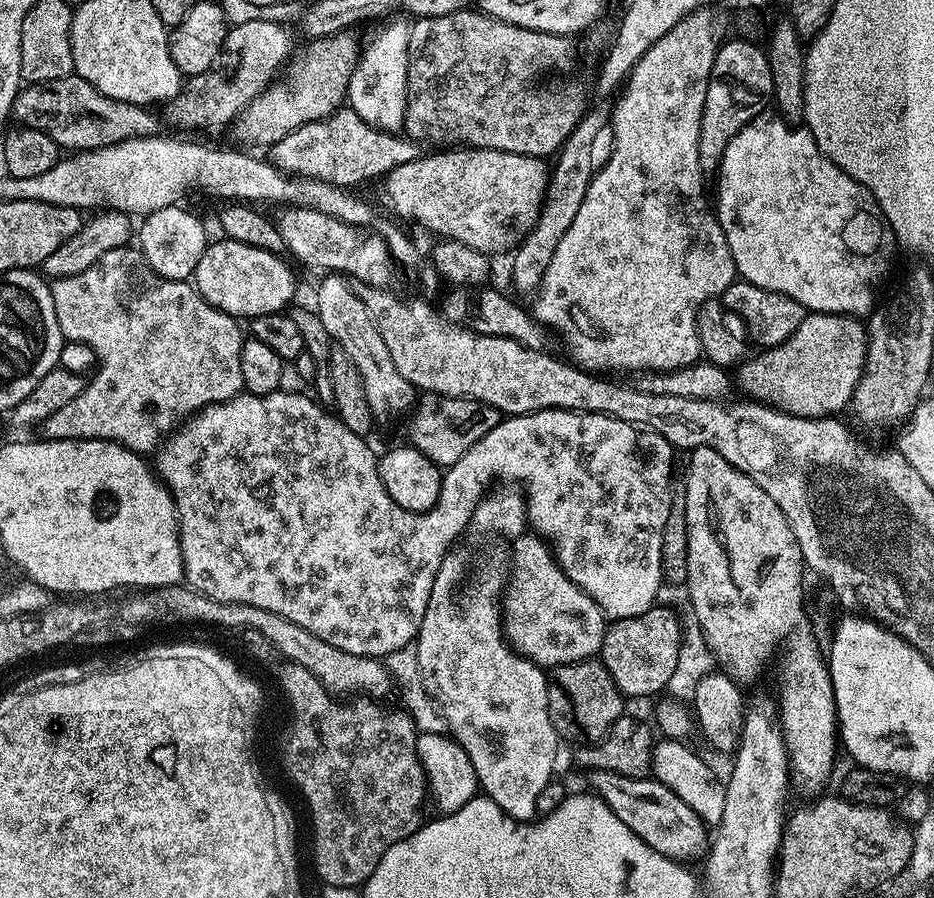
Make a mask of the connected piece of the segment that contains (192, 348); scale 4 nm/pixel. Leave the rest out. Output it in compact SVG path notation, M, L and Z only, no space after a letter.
M131 247L115 248L106 254L102 254L99 263L92 268L82 270L73 276L62 276L51 281L50 287L54 298L54 314L58 318L60 335L65 341L77 340L83 344L89 344L96 351L97 365L91 373L90 379L81 387L78 398L74 398L66 406L62 406L55 414L48 417L42 425L43 435L49 440L109 440L115 444L120 444L128 448L131 452L141 454L155 453L160 447L162 438L177 427L178 422L197 413L207 404L220 404L223 400L229 400L239 396L243 387L242 364L240 362L240 351L244 345L237 317L228 316L224 312L218 311L214 306L210 306L191 283L182 280L167 280L152 271L144 263L139 251Z

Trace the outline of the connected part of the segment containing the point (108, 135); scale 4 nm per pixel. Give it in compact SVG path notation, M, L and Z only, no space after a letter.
M73 74L21 87L16 94L14 120L17 125L50 134L50 138L54 138L61 149L84 152L92 148L114 146L127 139L161 135L161 117L154 116L152 112L151 107L110 98L90 86L90 82Z

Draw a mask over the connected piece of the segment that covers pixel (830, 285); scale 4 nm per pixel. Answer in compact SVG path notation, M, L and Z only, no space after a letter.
M761 114L752 120L726 146L720 159L720 167L715 169L716 200L714 196L714 211L716 221L726 234L726 242L730 246L730 254L734 258L736 275L739 279L750 282L754 286L762 286L762 290L774 290L778 294L786 294L794 298L809 313L825 312L835 316L854 316L864 318L873 311L876 300L876 283L884 276L888 268L888 259L892 256L893 241L890 239L890 229L880 212L878 202L850 174L846 174L834 162L830 162L820 153L820 147L814 142L812 132L807 126L793 126L779 115Z

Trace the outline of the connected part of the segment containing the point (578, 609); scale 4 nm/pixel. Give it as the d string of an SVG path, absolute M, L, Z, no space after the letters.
M525 530L521 536L515 537L510 544L510 575L508 587L504 589L502 597L502 619L504 635L512 649L519 656L533 660L545 670L551 670L563 664L573 664L579 660L593 659L599 653L604 641L606 617L604 611L590 598L590 594L583 592L562 570L556 560L556 553L552 551L543 536L537 536L531 530Z

